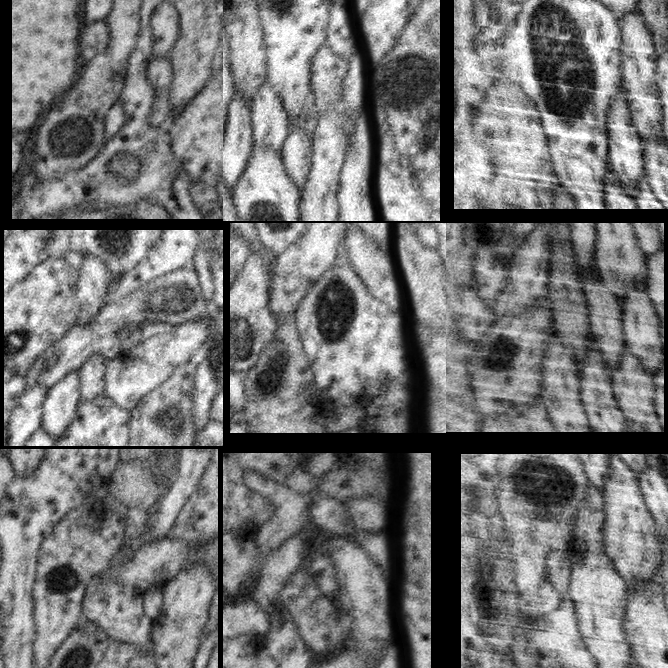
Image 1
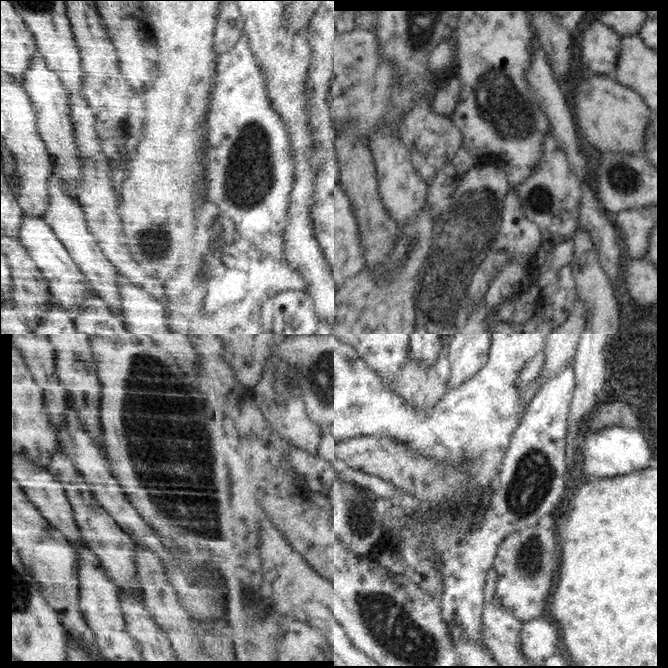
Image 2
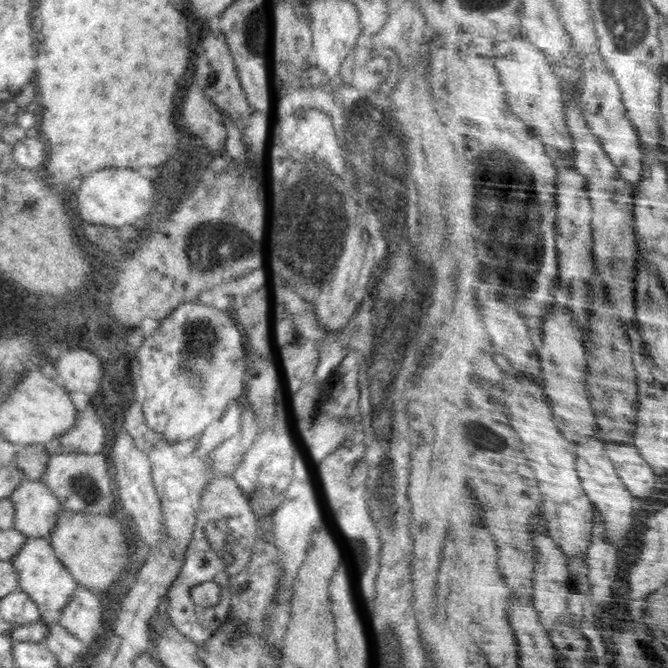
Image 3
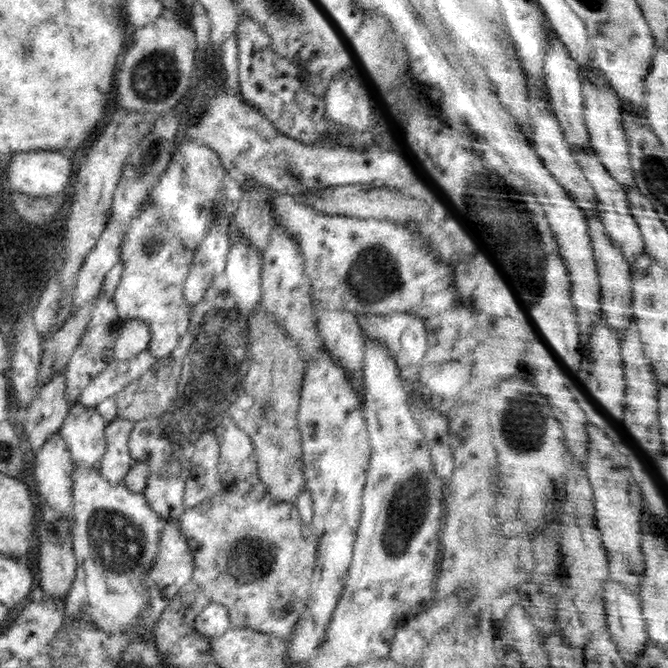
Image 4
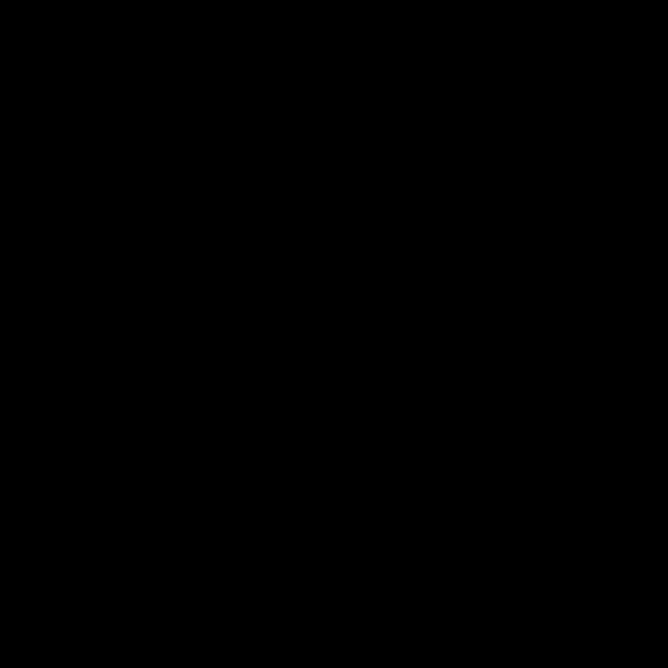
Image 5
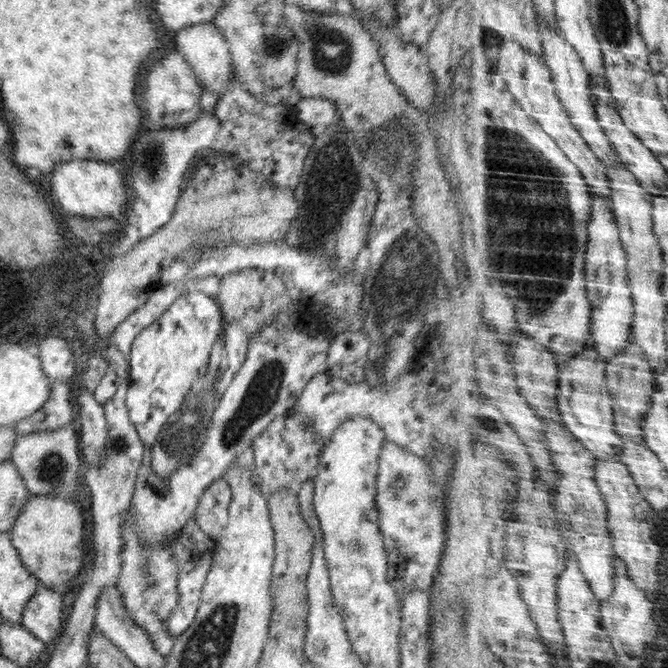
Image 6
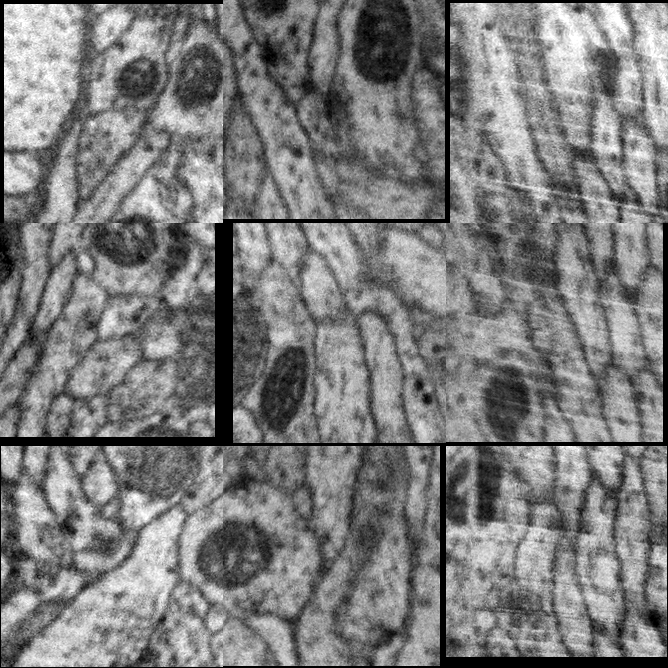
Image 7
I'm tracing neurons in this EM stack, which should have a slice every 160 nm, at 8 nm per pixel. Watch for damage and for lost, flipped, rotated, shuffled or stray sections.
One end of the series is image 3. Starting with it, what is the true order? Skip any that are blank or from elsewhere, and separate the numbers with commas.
3, 6, 2, 4, 7, 1

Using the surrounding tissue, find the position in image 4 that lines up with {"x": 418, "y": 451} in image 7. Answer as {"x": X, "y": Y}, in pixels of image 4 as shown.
{"x": 432, "y": 448}

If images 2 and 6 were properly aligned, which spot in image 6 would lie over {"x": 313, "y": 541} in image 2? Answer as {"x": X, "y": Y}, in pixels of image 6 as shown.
{"x": 399, "y": 121}

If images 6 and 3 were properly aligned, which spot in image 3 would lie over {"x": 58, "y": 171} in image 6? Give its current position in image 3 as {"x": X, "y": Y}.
{"x": 63, "y": 175}

